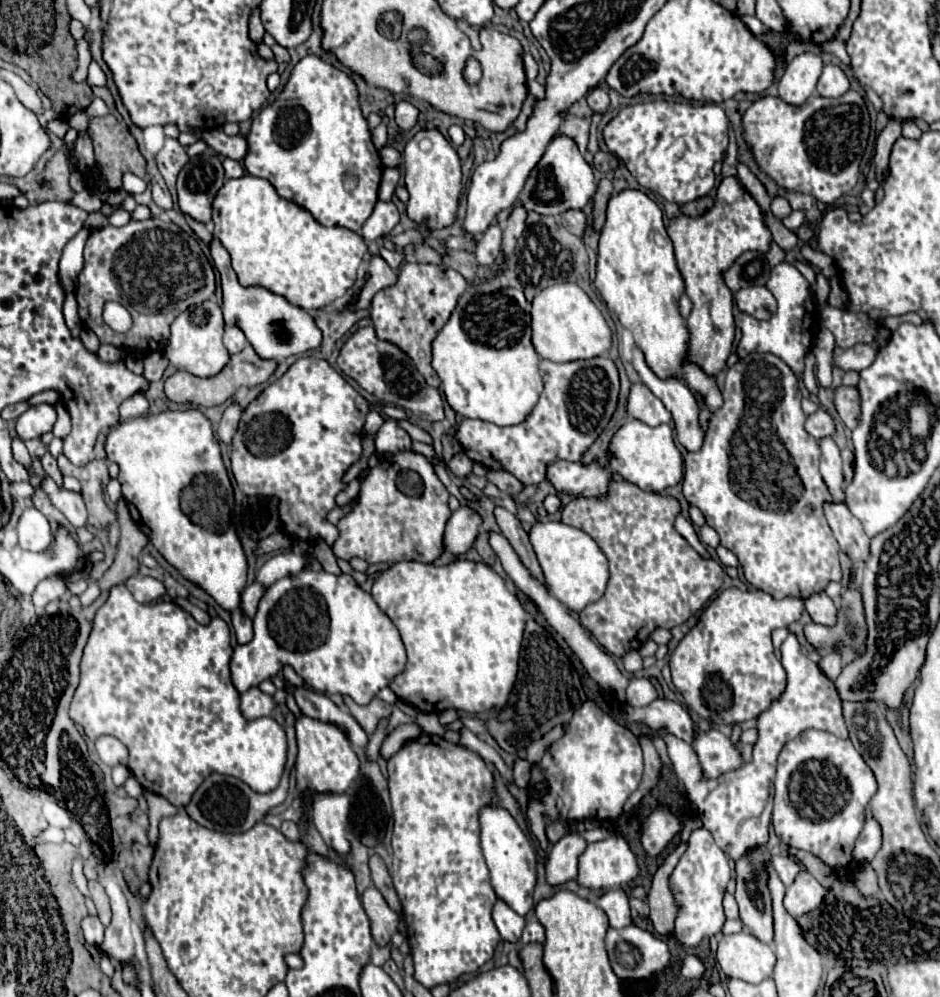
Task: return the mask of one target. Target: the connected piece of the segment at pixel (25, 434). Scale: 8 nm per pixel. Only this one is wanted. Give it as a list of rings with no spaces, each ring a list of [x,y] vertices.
[[[37,404],[31,406],[27,412],[23,412],[17,420],[17,434],[23,440],[39,438],[41,434],[49,432],[57,420],[55,406],[51,404]]]

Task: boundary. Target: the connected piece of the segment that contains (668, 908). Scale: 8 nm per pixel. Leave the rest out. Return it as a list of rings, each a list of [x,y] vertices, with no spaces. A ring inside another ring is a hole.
[[[681,842],[673,852],[669,852],[669,856],[663,860],[663,864],[659,866],[659,870],[653,876],[653,884],[649,890],[649,908],[651,908],[651,922],[653,922],[653,928],[657,930],[657,934],[673,932],[673,920],[675,920],[677,906],[669,892],[667,878],[669,878],[671,870],[675,868],[679,856],[685,852],[685,848],[687,848],[687,844]]]

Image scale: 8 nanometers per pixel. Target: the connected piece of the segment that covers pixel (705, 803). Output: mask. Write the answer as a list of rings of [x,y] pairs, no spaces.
[[[789,632],[787,640],[781,646],[781,664],[787,672],[787,688],[783,696],[757,720],[759,738],[753,746],[753,760],[745,762],[737,770],[723,774],[713,784],[713,790],[697,804],[703,826],[713,834],[719,848],[735,862],[737,858],[743,858],[749,850],[767,848],[768,827],[774,804],[771,793],[775,764],[781,748],[807,728],[825,730],[839,738],[849,738],[841,712],[841,698],[835,690],[835,684],[827,676],[823,676],[817,664],[801,652],[801,644],[793,632]]]

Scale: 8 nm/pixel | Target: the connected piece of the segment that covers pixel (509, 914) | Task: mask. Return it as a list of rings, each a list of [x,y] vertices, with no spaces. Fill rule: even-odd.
[[[501,898],[495,900],[493,920],[495,920],[495,926],[497,926],[503,940],[517,942],[521,938],[521,930],[525,926],[525,920],[515,910],[511,910],[505,902],[501,902]]]

